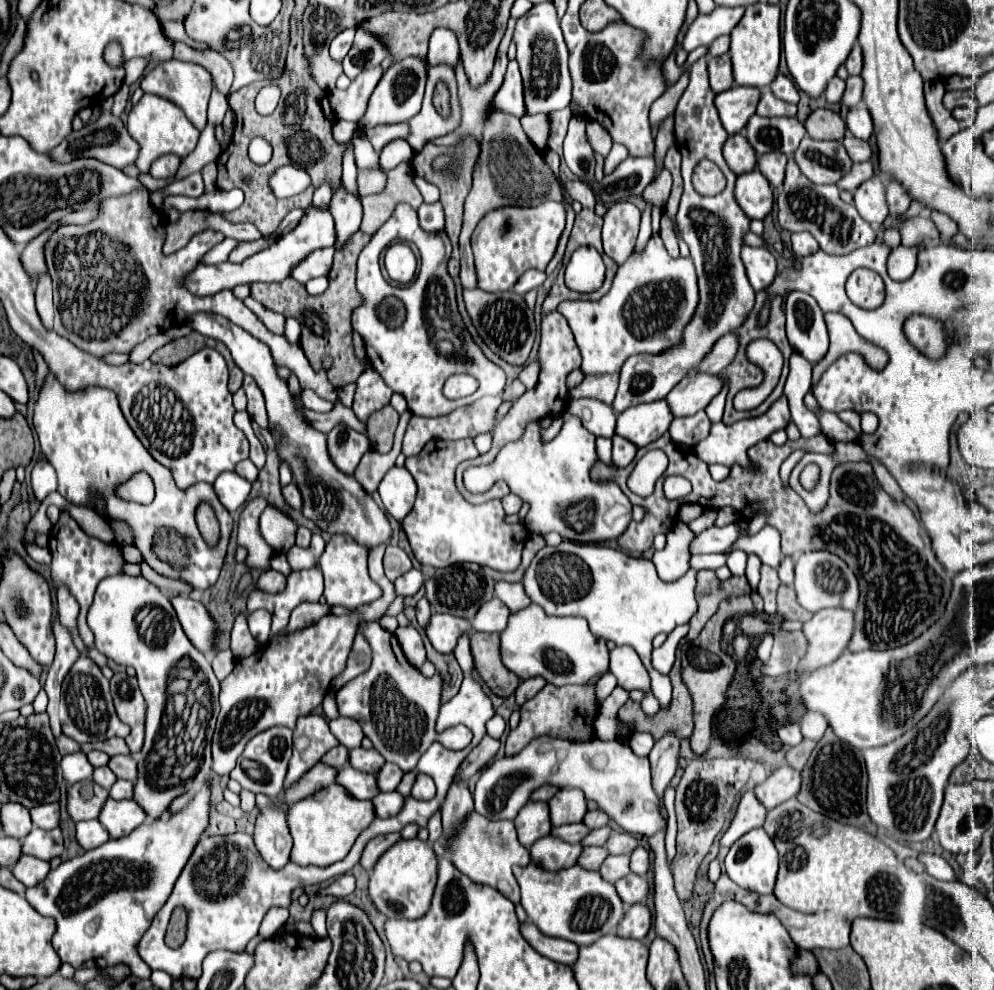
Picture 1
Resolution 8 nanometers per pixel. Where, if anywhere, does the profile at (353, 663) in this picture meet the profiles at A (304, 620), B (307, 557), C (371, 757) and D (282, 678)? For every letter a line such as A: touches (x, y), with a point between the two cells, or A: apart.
A: apart
B: apart
C: apart
D: touches (346, 660)

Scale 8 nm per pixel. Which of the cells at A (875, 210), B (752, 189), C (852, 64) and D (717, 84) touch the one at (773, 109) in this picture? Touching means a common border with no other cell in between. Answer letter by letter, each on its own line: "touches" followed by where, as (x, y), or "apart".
A: apart
B: apart
C: apart
D: apart

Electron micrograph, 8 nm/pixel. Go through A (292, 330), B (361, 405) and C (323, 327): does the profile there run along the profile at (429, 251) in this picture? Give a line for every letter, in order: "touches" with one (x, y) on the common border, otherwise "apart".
A: apart
B: touches (382, 379)
C: touches (355, 282)

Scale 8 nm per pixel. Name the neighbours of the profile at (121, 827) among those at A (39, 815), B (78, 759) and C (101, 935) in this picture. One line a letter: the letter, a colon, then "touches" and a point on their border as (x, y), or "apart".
A: apart
B: apart
C: touches (129, 833)

